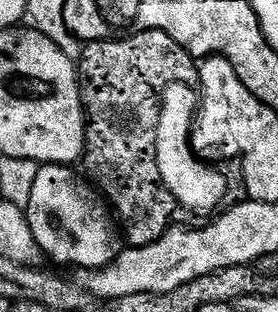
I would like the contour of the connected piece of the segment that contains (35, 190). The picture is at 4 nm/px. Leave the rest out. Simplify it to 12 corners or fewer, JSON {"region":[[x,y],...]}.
{"region":[[42,164],[23,207],[46,258],[97,269],[119,252],[100,192]]}

